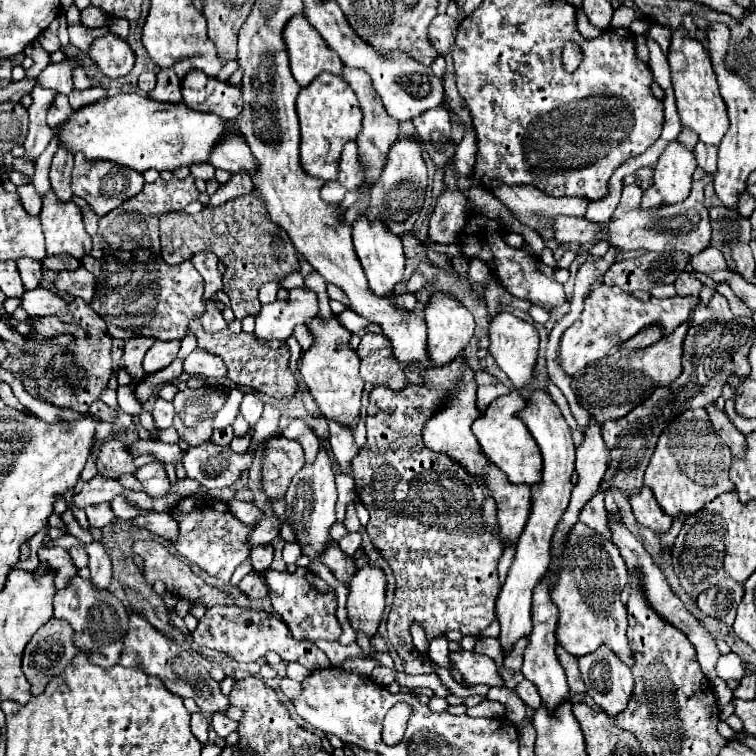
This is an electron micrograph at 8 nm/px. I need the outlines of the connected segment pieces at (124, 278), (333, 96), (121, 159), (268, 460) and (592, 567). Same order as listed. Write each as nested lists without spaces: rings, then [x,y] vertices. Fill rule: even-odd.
[[[188,176],[184,180],[173,177],[165,181],[162,178],[154,183],[145,183],[140,194],[126,200],[122,206],[108,212],[104,218],[100,218],[100,230],[96,236],[92,236],[92,250],[80,260],[82,266],[96,276],[96,296],[92,300],[92,308],[104,316],[108,324],[108,332],[112,338],[130,338],[130,336],[152,336],[158,340],[172,340],[172,338],[184,338],[188,320],[196,314],[204,312],[202,292],[204,292],[204,280],[198,274],[198,270],[192,266],[192,262],[182,262],[178,266],[170,266],[160,256],[160,238],[158,238],[158,220],[166,212],[180,212],[190,202],[198,200],[198,190],[194,186],[194,176]]]
[[[324,72],[316,80],[312,80],[312,84],[300,90],[296,100],[296,110],[302,132],[302,142],[300,142],[302,168],[310,176],[322,180],[334,180],[338,176],[338,164],[344,144],[356,140],[362,128],[362,112],[356,94],[352,94],[352,88],[348,88],[344,78]]]
[[[130,92],[76,110],[60,130],[60,142],[74,154],[84,152],[88,160],[112,160],[136,172],[150,168],[172,172],[180,166],[210,162],[212,150],[224,140],[230,126],[222,116],[192,110],[184,102],[156,102]]]
[[[284,436],[270,438],[262,462],[262,484],[268,498],[282,498],[294,474],[304,466],[304,450]]]
[[[576,522],[566,536],[564,556],[556,570],[556,584],[550,588],[550,598],[560,612],[556,638],[570,654],[580,658],[594,652],[600,644],[606,644],[632,666],[632,650],[626,640],[626,606],[620,600],[626,584],[628,570],[620,550],[588,524]]]

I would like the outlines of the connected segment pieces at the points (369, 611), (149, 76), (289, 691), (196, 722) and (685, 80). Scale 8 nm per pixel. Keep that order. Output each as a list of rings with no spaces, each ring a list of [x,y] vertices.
[[[364,564],[358,568],[350,582],[348,618],[356,632],[364,632],[368,638],[378,634],[378,626],[386,608],[386,576],[378,566]]]
[[[142,72],[142,74],[140,74],[140,78],[138,78],[138,88],[140,88],[144,94],[148,94],[148,92],[154,88],[154,84],[156,84],[156,74],[154,74],[154,72]]]
[[[282,678],[280,680],[280,692],[286,694],[288,698],[294,698],[296,692],[300,692],[300,684],[294,682],[294,680],[290,680],[290,678]]]
[[[192,714],[192,722],[190,722],[190,728],[192,728],[192,734],[202,742],[206,744],[208,742],[208,734],[210,734],[210,722],[202,716],[202,714]]]
[[[684,28],[672,30],[672,42],[668,50],[668,62],[672,72],[672,86],[676,96],[676,108],[684,126],[692,128],[704,144],[720,144],[728,130],[728,110],[720,96],[716,74],[710,64],[710,56],[700,40],[692,38]]]

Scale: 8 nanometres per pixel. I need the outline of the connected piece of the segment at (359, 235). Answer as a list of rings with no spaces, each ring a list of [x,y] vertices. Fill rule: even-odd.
[[[360,216],[352,226],[352,240],[354,240],[354,250],[360,258],[360,264],[368,278],[368,286],[372,294],[392,296],[394,286],[402,280],[402,274],[404,274],[404,252],[402,252],[400,238],[388,232],[384,224],[368,224],[366,216]]]

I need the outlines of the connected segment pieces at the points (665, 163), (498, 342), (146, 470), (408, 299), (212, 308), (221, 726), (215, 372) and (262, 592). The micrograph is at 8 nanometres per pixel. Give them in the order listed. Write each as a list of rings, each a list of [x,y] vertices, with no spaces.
[[[678,140],[670,142],[654,168],[654,184],[642,196],[640,208],[648,210],[658,204],[676,204],[688,198],[692,186],[692,174],[696,170],[696,158],[690,148]]]
[[[500,312],[490,322],[490,354],[494,356],[496,364],[506,372],[514,388],[524,388],[528,382],[536,378],[536,358],[538,358],[538,332],[532,324],[516,318],[510,312]]]
[[[154,460],[142,468],[136,470],[136,478],[142,484],[142,490],[152,496],[152,498],[160,498],[170,490],[170,480],[166,474],[166,468],[162,462]]]
[[[406,293],[399,296],[394,295],[392,301],[397,307],[407,310],[414,310],[417,305],[417,300],[411,293]]]
[[[210,300],[206,304],[206,312],[202,316],[202,326],[206,332],[218,332],[224,328],[224,316],[218,306],[220,306],[218,300]]]
[[[214,714],[214,716],[212,716],[212,728],[216,730],[218,736],[226,738],[228,734],[232,734],[232,732],[238,730],[238,722],[236,722],[236,720],[230,720],[230,718],[224,716],[224,714]]]
[[[198,348],[184,360],[184,372],[190,374],[190,376],[204,376],[204,378],[210,378],[210,380],[226,376],[224,362],[218,356],[204,354]]]
[[[252,570],[250,574],[246,574],[242,580],[240,580],[240,584],[238,584],[238,588],[240,590],[244,590],[250,598],[264,598],[266,594],[268,594],[268,588],[264,586],[266,584],[266,578],[264,578],[264,574],[262,574],[262,570]]]

